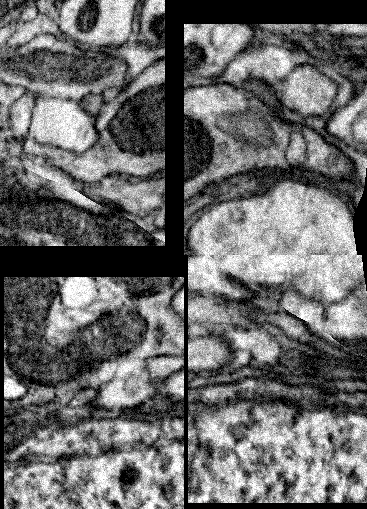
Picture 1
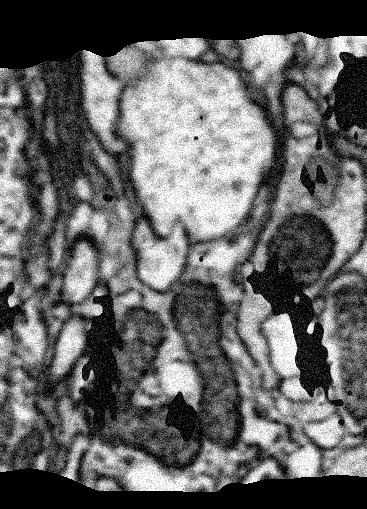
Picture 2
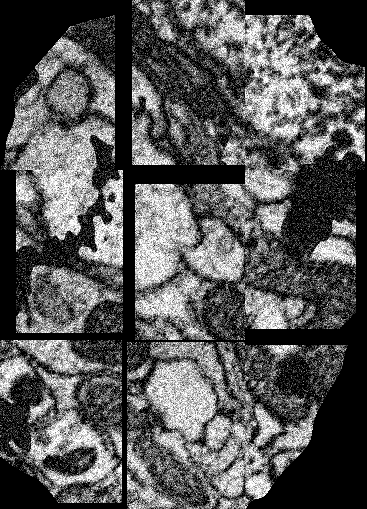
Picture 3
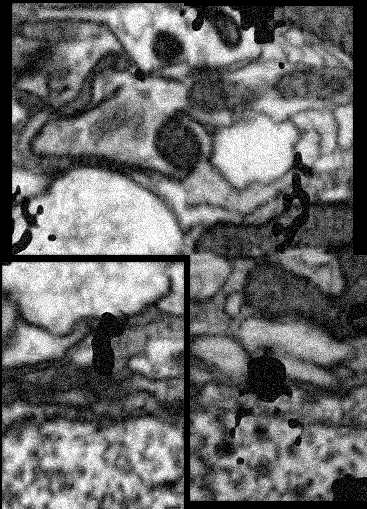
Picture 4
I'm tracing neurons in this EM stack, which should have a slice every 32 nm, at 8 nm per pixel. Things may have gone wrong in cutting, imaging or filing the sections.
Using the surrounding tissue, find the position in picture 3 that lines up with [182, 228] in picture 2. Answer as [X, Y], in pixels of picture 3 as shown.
[176, 251]

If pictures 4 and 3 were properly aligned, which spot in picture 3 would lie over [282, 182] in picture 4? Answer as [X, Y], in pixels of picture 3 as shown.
[223, 391]

